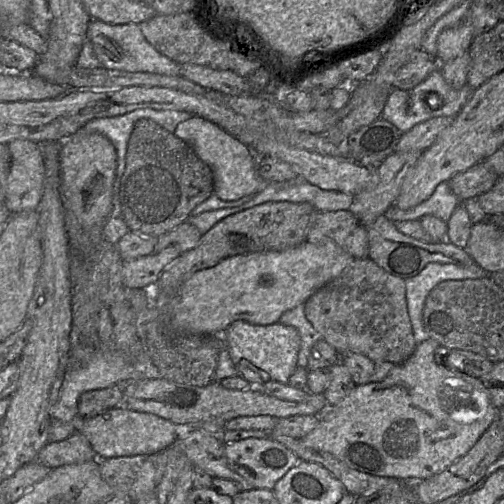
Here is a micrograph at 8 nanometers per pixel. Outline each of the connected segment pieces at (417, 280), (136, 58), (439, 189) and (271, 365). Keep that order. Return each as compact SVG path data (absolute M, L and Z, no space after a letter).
M428 263L418 274L404 279L405 299L415 342L429 338L423 326L423 309L427 295L440 282L450 279L478 279L488 276L477 263L460 265L456 263Z
M90 18L90 26L87 32L87 39L93 45L94 51L103 68L125 72L149 72L170 76L181 75L180 65L170 58L157 51L145 38L140 25L135 23L112 25Z
M443 181L435 188L429 198L417 206L402 210L395 204L392 204L383 216L393 222L398 222L404 220L419 220L424 215L432 215L447 223L460 202L451 190L449 182Z
M244 320L231 323L221 334L226 343L237 375L252 387L260 387L268 381L287 384L296 369L301 338L297 329L279 322L269 325L254 325Z

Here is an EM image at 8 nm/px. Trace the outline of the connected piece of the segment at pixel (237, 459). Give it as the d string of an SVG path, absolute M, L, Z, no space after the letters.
M271 436L264 438L247 438L224 445L224 454L228 465L243 477L253 489L272 490L277 481L300 460Z

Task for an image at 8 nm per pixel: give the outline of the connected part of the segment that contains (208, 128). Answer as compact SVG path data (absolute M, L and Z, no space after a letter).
M192 116L189 120L179 123L174 134L189 144L198 157L212 168L214 193L221 200L231 201L247 195L255 196L268 185L269 182L259 175L254 163L253 157L260 154L215 123L199 116Z

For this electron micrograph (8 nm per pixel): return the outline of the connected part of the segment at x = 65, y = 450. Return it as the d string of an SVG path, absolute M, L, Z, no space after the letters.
M74 432L64 440L47 443L39 452L36 461L51 469L67 465L89 462L98 458L88 440Z

